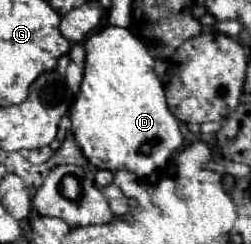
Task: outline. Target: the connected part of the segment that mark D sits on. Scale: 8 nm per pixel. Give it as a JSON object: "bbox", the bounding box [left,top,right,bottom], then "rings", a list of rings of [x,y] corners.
{"bbox":[70,26,182,178],"rings":[[[106,26],[86,40],[84,58],[84,78],[80,84],[80,94],[70,110],[74,138],[84,152],[84,156],[96,166],[110,172],[128,170],[140,178],[154,178],[156,170],[162,168],[168,156],[182,146],[180,124],[168,110],[164,102],[164,92],[160,78],[154,74],[154,58],[146,46],[130,34],[128,28]]]}

